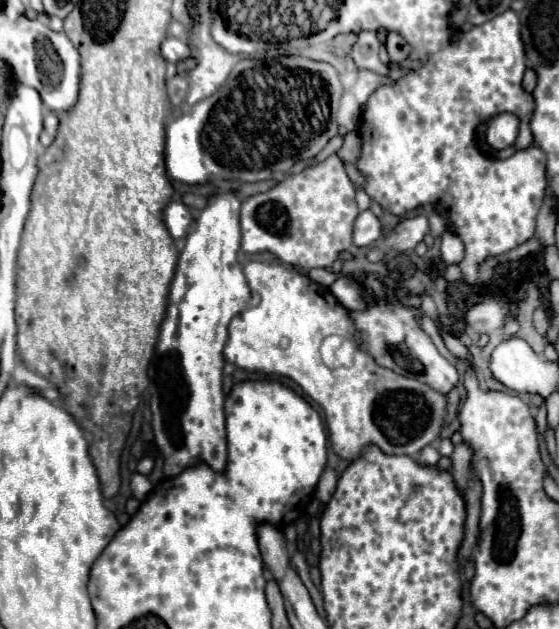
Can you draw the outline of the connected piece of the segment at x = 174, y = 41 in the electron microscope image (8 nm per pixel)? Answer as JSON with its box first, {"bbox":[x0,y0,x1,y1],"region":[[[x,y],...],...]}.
{"bbox":[159,38,189,62],"region":[[[165,38],[161,42],[161,50],[159,50],[161,58],[165,62],[179,62],[183,58],[189,58],[189,44],[179,40],[179,38]]]}

